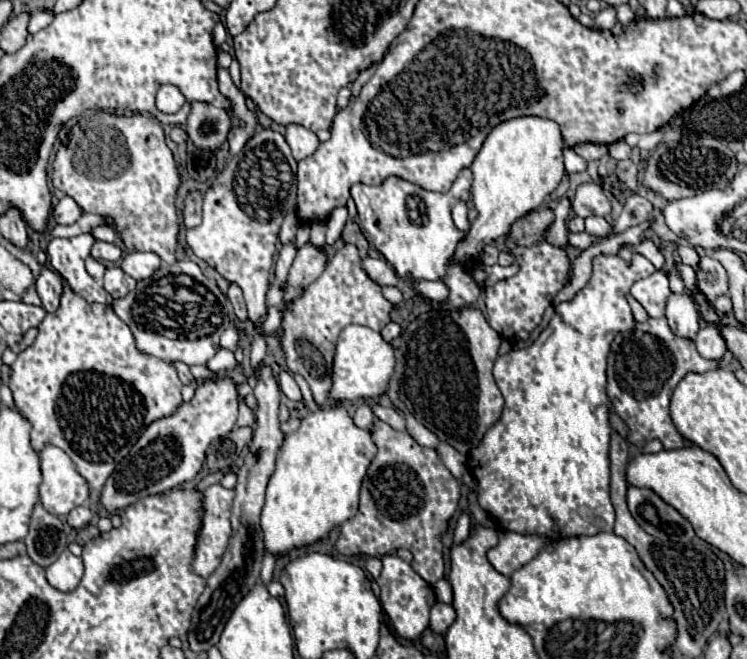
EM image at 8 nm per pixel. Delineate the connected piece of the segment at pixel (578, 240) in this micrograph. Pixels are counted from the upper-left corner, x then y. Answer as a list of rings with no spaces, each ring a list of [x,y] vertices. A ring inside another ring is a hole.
[[[568,233],[568,245],[576,247],[576,249],[586,249],[588,245],[600,241],[600,237],[592,237],[592,235],[578,235],[578,233]]]

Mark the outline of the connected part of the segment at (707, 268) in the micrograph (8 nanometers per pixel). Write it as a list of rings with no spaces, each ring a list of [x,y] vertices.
[[[702,257],[698,265],[698,289],[712,301],[718,295],[728,293],[728,273],[726,269],[712,257]]]

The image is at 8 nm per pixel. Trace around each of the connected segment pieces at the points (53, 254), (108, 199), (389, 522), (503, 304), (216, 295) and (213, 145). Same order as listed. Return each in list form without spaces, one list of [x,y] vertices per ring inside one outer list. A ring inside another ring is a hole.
[[[82,233],[72,239],[52,239],[46,253],[50,265],[66,279],[74,293],[78,293],[82,299],[90,303],[110,305],[112,303],[110,293],[84,269],[84,261],[90,255],[94,241],[96,239],[92,233]]]
[[[96,113],[82,119],[56,153],[52,185],[70,195],[84,213],[112,217],[126,247],[152,251],[164,263],[176,261],[178,213],[174,199],[180,175],[156,117]]]
[[[376,419],[372,439],[378,447],[374,461],[362,483],[360,511],[340,527],[336,549],[340,555],[390,555],[400,547],[412,551],[414,571],[434,585],[444,578],[445,562],[440,535],[448,529],[450,517],[458,509],[460,483],[440,461],[436,449],[418,445],[410,433],[394,431]]]
[[[542,207],[512,225],[510,245],[520,271],[514,277],[502,279],[486,289],[488,325],[506,341],[522,341],[530,337],[530,333],[540,325],[546,307],[552,303],[550,293],[558,293],[570,275],[570,261],[566,253],[544,241],[544,231],[548,225],[552,225],[552,221],[552,209]]]
[[[190,259],[176,261],[174,265],[162,265],[154,277],[138,281],[138,287],[126,297],[116,299],[112,307],[134,333],[140,351],[162,361],[184,361],[186,365],[204,365],[212,359],[220,349],[220,335],[232,325],[228,297]],[[158,279],[186,279],[188,287],[174,287],[174,293],[188,293],[186,301],[172,301],[168,299],[168,293],[158,293]]]
[[[194,103],[186,121],[186,131],[198,149],[218,149],[230,131],[230,115],[208,103]]]

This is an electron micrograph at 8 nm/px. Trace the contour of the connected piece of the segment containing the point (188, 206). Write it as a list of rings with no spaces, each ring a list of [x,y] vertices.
[[[190,189],[186,199],[184,199],[184,211],[182,211],[182,221],[186,229],[198,227],[202,219],[202,193],[198,189]]]

